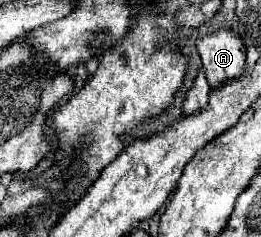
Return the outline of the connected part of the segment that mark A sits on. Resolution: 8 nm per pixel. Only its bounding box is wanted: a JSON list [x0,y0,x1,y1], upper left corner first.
[197,30,245,90]

